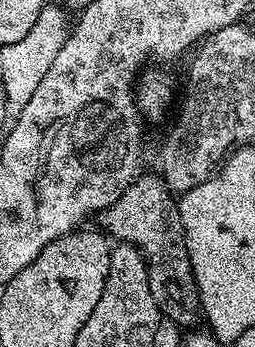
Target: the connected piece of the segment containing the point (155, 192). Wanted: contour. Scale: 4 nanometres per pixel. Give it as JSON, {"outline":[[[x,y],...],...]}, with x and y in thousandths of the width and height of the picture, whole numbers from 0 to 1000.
{"outline":[[[545,504],[400,611],[380,614],[396,666],[420,683],[486,703],[525,703],[557,726],[580,767],[580,836],[596,836],[624,902],[651,911],[671,937],[761,939],[800,899],[800,870],[776,853],[776,816],[737,744],[737,709],[722,674],[722,640],[706,640],[706,605],[686,556],[635,522],[631,504]]]}

